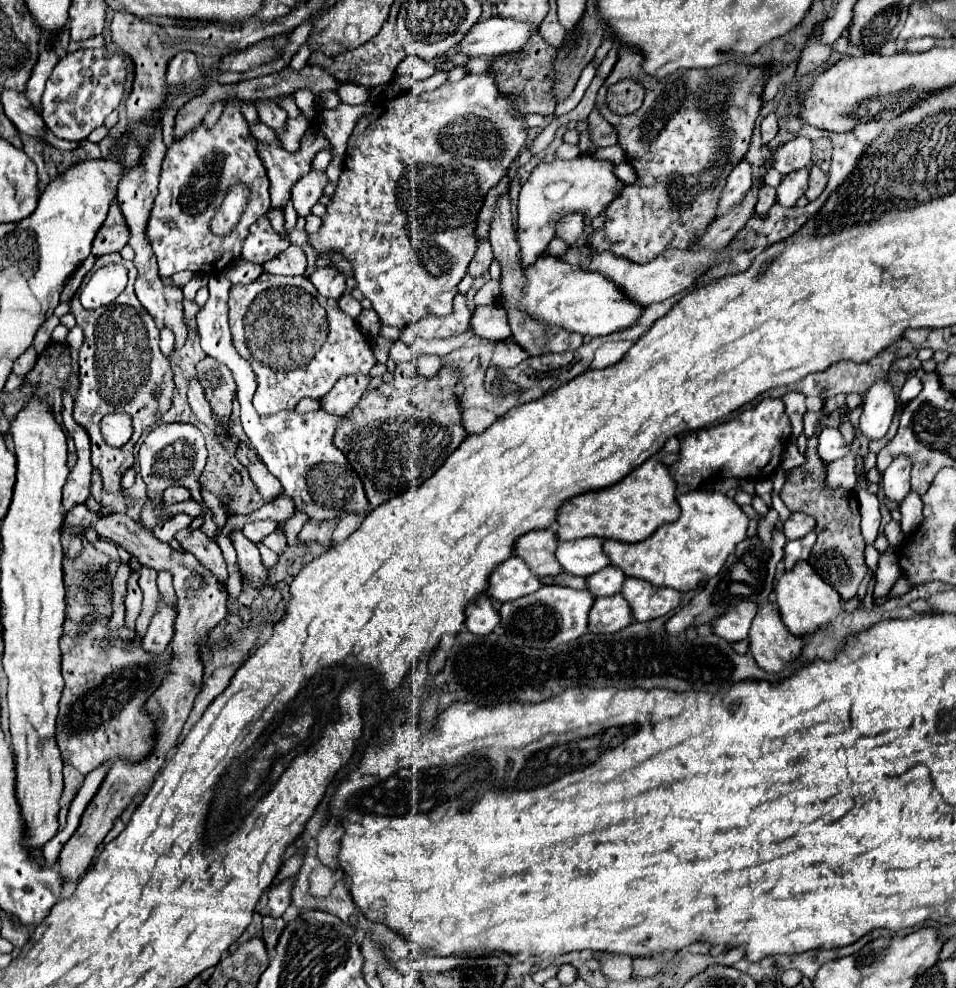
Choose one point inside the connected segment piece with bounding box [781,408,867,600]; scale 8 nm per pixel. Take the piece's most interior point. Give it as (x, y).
(837, 556)

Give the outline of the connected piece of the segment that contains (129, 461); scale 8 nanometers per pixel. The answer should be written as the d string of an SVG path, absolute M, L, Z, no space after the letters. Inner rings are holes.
M129 272L129 282L127 288L123 290L123 294L109 306L101 308L101 310L85 310L83 306L75 306L71 308L71 314L77 320L77 326L83 328L83 346L79 350L79 388L77 388L77 398L75 398L75 406L73 406L73 418L79 426L83 426L91 438L91 464L93 468L97 468L101 472L101 480L103 480L103 490L107 492L115 492L125 497L127 502L131 502L130 498L125 496L125 489L121 488L119 480L125 474L125 470L129 470L135 462L135 444L139 440L139 436L143 434L143 430L147 430L149 426L153 426L169 408L171 408L171 398L173 398L173 370L169 360L159 352L159 328L155 326L155 320L151 318L151 314L145 312L145 308L137 302L137 296L133 292L133 282L135 282L135 272ZM159 388L161 394L153 396L151 390ZM117 410L125 410L133 416L133 438L119 450L115 448L107 448L107 444L103 444L103 438L99 434L99 420L103 414L107 412L117 412Z

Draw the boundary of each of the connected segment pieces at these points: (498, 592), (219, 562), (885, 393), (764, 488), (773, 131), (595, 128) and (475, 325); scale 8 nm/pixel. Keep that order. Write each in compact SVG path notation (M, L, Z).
M511 556L491 572L487 582L487 596L499 602L509 602L527 596L539 588L541 582L527 568L527 564L523 564L523 560L519 560L517 556Z
M183 528L175 534L175 538L183 546L183 550L191 552L205 568L211 568L219 582L227 580L227 564L221 554L221 548L215 540L205 536L201 528Z
M877 380L865 394L863 414L859 420L859 430L867 440L881 440L887 434L895 414L895 406L897 402L889 380Z
M763 480L763 482L757 482L755 484L755 494L761 497L768 507L771 507L771 493L773 490L773 483L772 480Z
M767 114L761 122L761 136L763 136L763 142L769 144L775 136L777 136L777 116L775 114Z
M591 114L589 136L591 136L591 142L593 142L597 148L617 144L617 136L615 136L613 126L607 124L607 120L603 120L599 114Z
M499 304L477 306L471 316L471 332L483 340L505 340L511 336L507 314Z

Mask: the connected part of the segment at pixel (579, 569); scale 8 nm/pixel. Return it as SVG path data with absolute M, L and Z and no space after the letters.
M577 538L569 542L559 542L555 556L567 574L575 574L583 578L603 570L609 564L603 552L601 538Z

